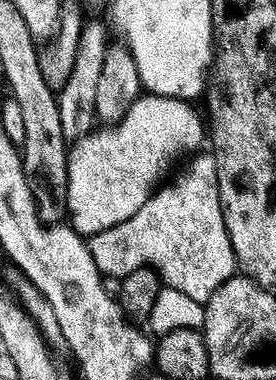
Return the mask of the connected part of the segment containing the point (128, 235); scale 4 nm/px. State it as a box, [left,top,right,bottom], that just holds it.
[88,152,237,304]

